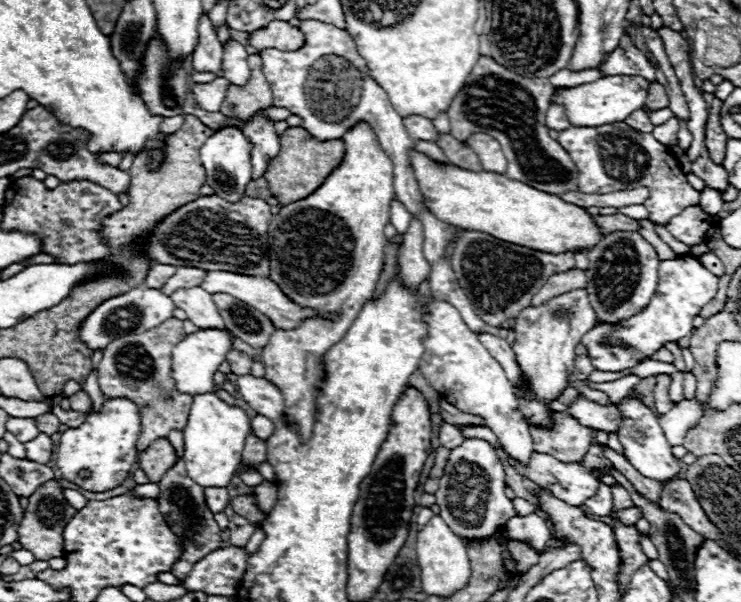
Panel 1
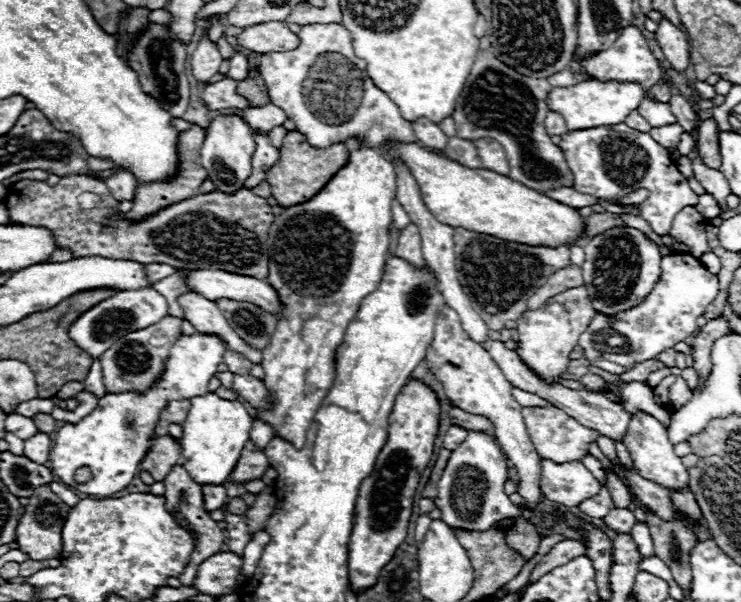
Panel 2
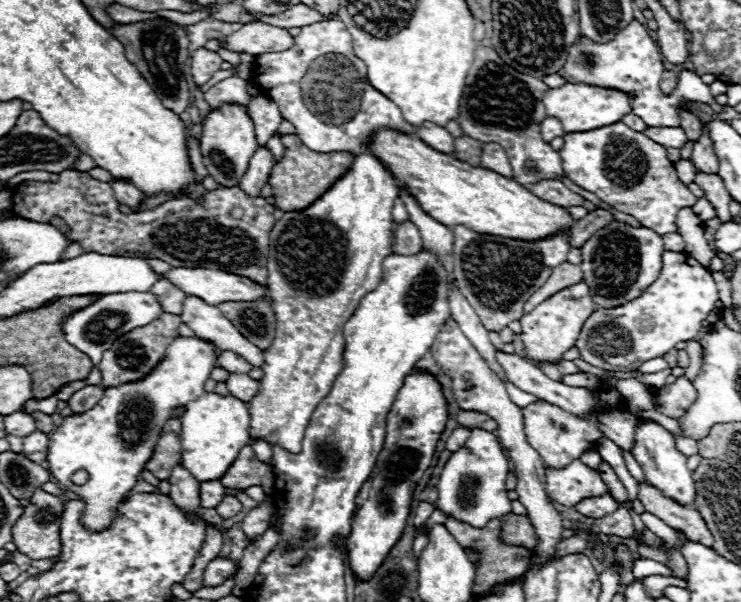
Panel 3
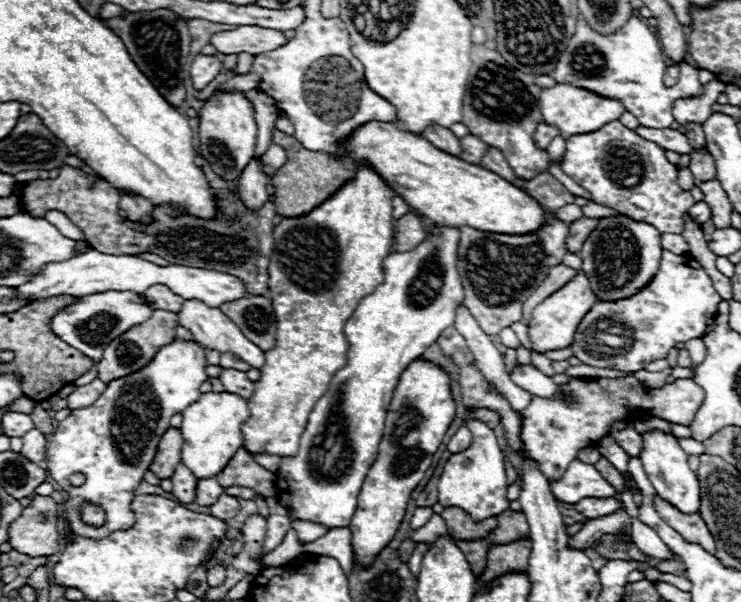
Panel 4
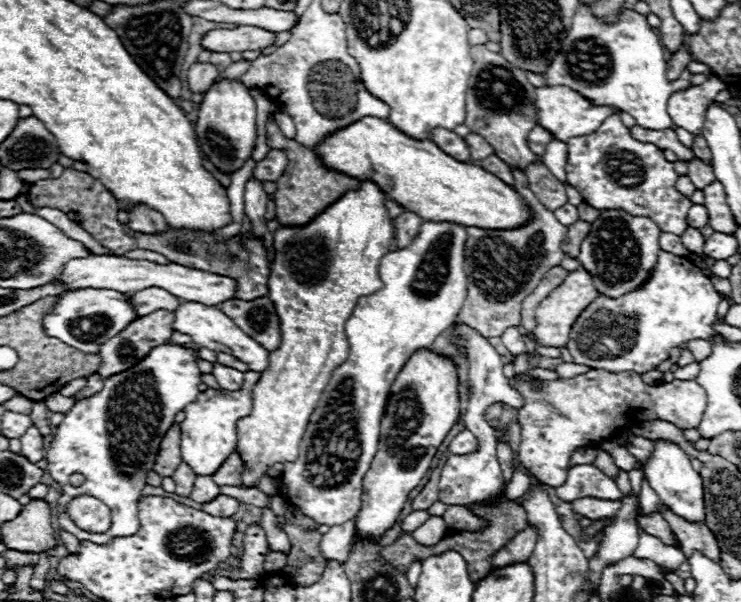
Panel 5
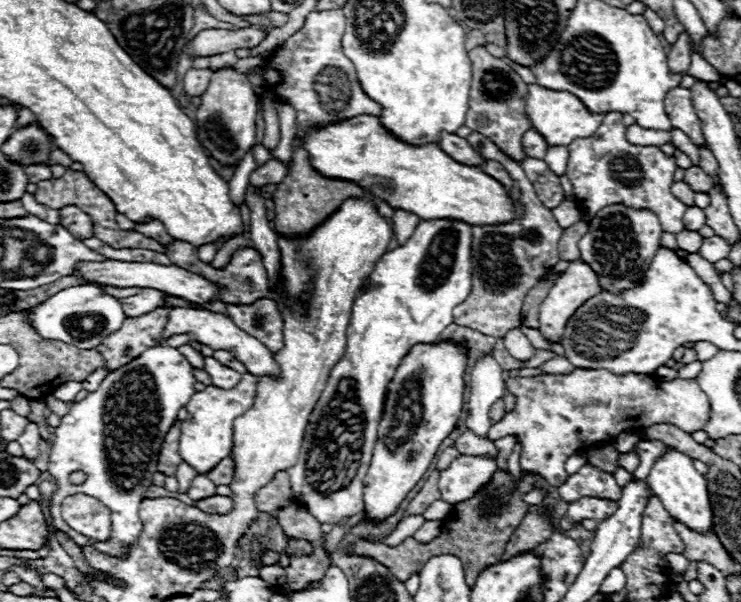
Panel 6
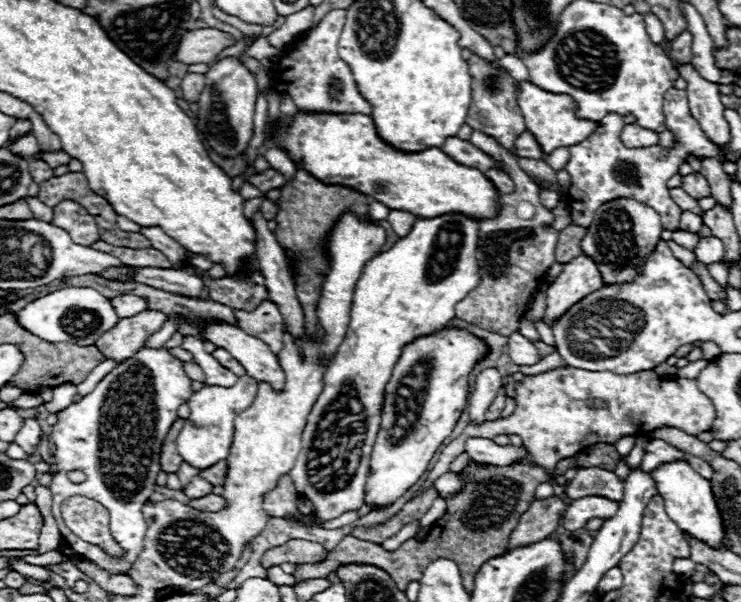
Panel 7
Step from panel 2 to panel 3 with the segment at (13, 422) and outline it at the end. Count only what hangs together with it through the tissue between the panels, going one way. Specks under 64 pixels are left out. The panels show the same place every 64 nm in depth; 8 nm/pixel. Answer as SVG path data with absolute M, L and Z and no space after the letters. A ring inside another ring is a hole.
M12 412L8 416L4 416L4 426L6 426L6 432L12 434L12 436L28 436L30 432L36 430L34 426L34 420L30 414L26 412Z

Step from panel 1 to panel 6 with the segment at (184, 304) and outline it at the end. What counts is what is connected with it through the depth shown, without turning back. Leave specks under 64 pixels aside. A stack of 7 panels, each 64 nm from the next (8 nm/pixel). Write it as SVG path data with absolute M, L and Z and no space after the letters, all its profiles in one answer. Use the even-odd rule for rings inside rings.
M170 308L170 314L168 314L168 324L164 328L164 336L162 340L168 340L170 336L174 334L190 334L194 340L210 346L212 350L216 348L224 348L228 352L232 352L232 356L236 356L250 374L254 376L280 376L280 370L278 370L278 364L274 360L274 354L260 342L256 340L254 336L246 334L244 330L240 330L228 316L224 314L216 314L216 312L208 312L208 310L196 310L196 308Z

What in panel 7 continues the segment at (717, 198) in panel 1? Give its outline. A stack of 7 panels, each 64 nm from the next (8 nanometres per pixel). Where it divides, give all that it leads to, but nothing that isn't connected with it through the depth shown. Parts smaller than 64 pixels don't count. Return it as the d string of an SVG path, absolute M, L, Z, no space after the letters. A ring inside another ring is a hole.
M684 212L680 218L680 228L686 232L698 232L702 226L702 218L694 212Z

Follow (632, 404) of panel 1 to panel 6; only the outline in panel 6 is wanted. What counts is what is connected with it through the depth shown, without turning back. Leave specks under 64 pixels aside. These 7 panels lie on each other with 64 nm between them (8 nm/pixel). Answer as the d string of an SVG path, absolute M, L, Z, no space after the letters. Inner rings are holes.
M670 448L670 452L656 460L654 468L650 470L646 482L650 484L654 496L658 496L666 508L666 512L680 524L688 526L690 530L696 530L700 534L712 532L712 506L708 498L706 478L698 474L692 466L692 458L684 456L682 452Z

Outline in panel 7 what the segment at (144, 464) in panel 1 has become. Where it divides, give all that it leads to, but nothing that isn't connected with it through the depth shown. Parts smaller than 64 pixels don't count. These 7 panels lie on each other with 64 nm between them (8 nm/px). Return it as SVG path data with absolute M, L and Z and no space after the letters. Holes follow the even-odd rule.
M178 418L176 424L172 424L172 428L170 428L170 432L168 432L168 436L166 436L164 444L162 444L160 468L162 468L164 472L176 472L178 466L182 464L182 458L180 458L180 454L176 452L176 438L178 438L182 426L184 426L184 420Z

